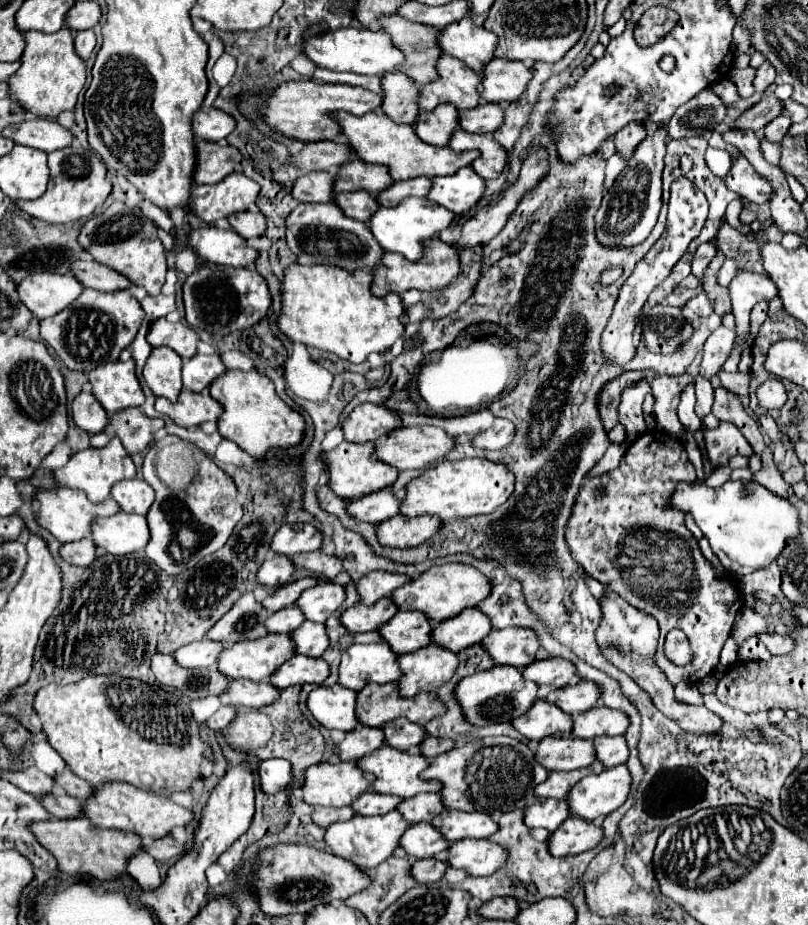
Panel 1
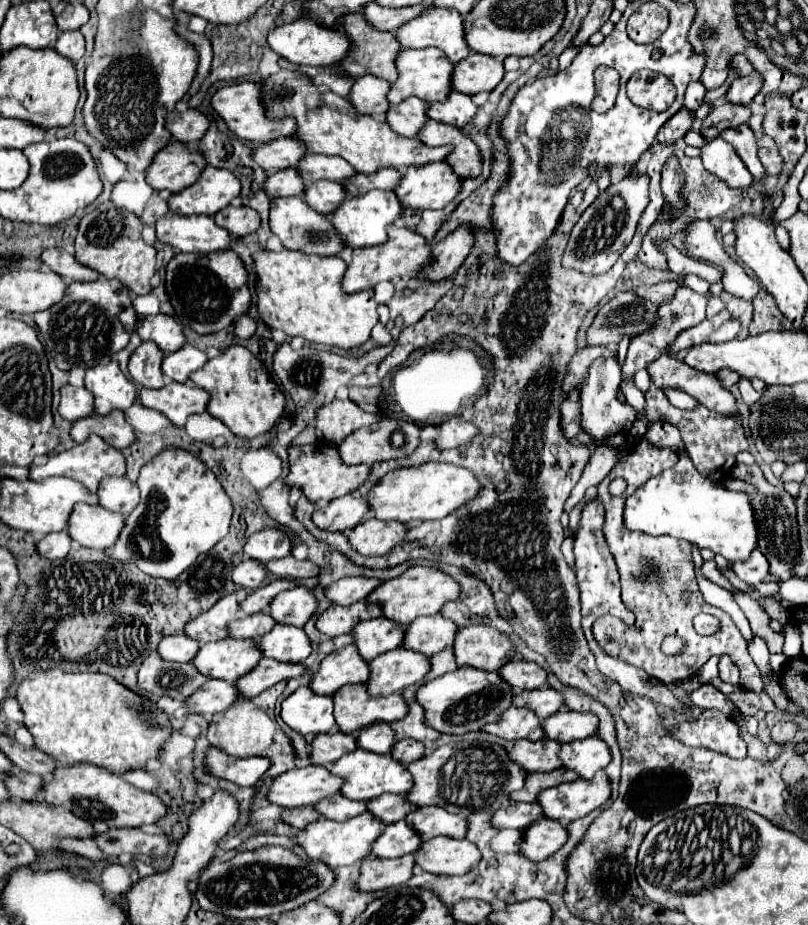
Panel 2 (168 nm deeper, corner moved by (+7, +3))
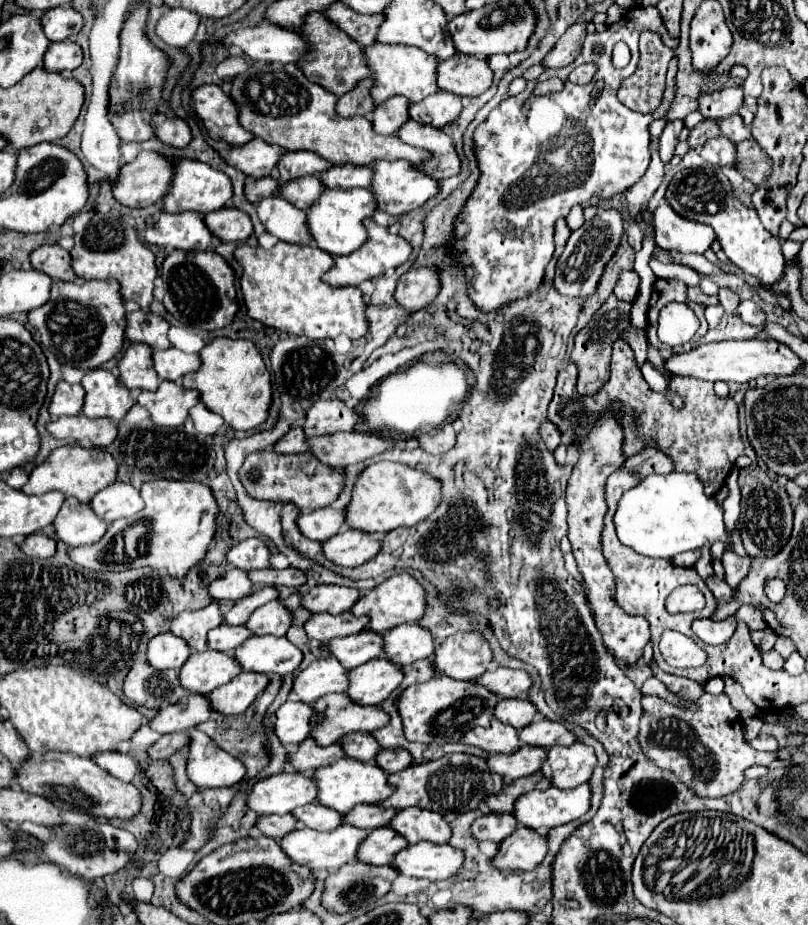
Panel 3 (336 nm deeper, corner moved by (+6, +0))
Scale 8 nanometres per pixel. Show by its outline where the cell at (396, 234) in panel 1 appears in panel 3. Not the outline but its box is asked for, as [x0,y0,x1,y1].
[308,189,378,257]

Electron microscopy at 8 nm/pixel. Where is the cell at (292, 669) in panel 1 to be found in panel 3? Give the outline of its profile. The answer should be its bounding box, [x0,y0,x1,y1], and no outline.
[208,671,268,715]

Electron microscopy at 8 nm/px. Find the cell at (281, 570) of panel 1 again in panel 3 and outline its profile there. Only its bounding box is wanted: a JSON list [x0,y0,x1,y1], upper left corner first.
[208,567,254,601]

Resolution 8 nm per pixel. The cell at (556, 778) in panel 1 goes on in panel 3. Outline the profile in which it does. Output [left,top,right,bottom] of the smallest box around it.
[484,773,552,813]

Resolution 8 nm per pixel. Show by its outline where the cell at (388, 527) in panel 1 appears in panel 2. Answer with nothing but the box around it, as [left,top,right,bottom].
[347,516,407,556]

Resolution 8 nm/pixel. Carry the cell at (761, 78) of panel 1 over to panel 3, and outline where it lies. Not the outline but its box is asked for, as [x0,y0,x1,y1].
[698,85,744,119]

